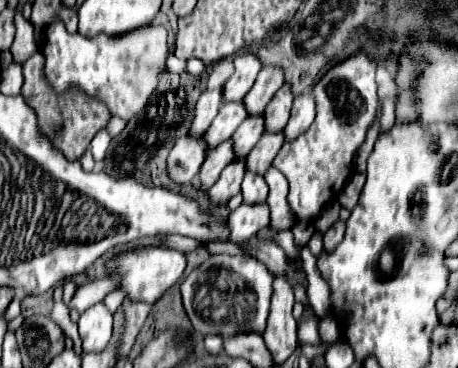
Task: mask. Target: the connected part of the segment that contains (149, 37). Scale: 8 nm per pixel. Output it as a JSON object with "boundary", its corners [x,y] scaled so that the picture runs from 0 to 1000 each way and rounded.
{"boundary":[[[133,60],[98,71],[90,141],[98,147],[98,201],[120,250],[138,255],[164,234],[190,261],[229,277],[242,310],[269,326],[286,326],[321,283],[352,201],[360,201],[360,163],[369,152],[356,71],[317,71],[255,103],[229,92],[177,103],[177,92],[151,92]]]}

